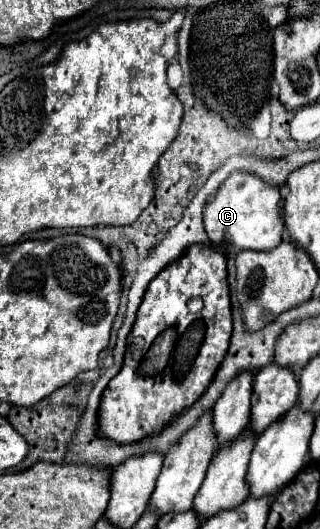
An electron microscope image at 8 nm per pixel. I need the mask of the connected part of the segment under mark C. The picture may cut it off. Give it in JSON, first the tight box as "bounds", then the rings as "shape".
{"bounds":[203,170,285,252],"shape":[[[247,170],[233,172],[215,192],[215,196],[205,204],[203,222],[209,240],[217,246],[227,246],[235,252],[239,250],[267,252],[275,248],[283,240],[285,232],[279,202],[281,202],[279,186],[267,184],[265,180]]]}

